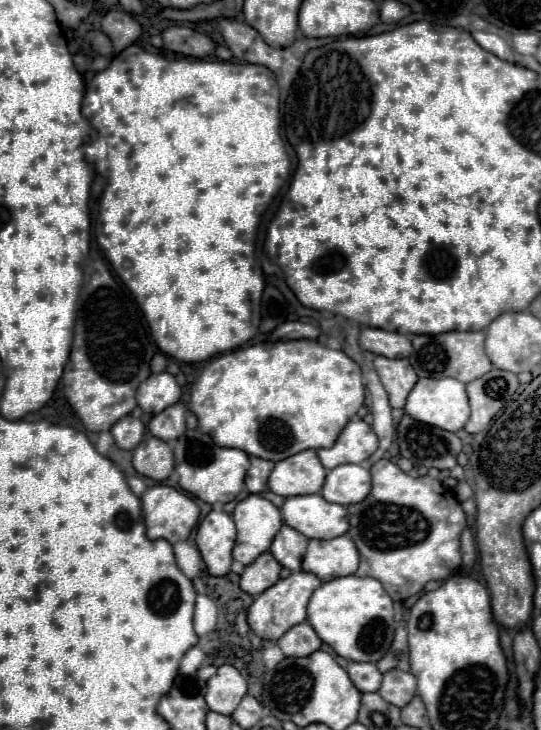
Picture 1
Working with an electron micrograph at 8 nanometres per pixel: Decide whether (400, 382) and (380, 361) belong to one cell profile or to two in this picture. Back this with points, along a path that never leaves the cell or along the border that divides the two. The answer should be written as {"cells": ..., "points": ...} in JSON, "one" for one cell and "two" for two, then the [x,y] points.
{"cells":"one","points":[[397,369]]}

